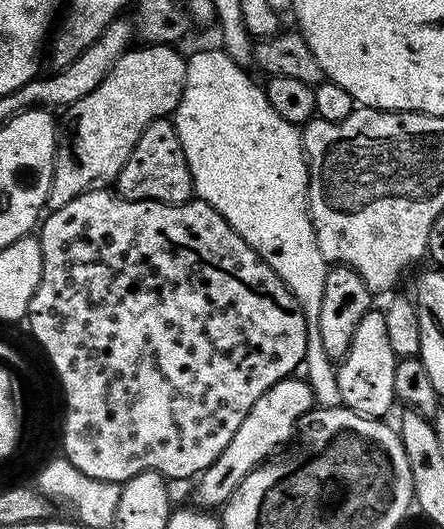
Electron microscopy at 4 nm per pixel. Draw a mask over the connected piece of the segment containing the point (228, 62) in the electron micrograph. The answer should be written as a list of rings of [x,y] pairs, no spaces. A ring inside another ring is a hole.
[[[221,47],[202,49],[199,53],[189,54],[186,62],[186,89],[182,93],[178,108],[172,114],[172,120],[180,135],[180,143],[184,147],[188,167],[192,171],[192,183],[197,200],[208,203],[216,211],[220,211],[220,215],[224,215],[226,222],[242,236],[244,243],[251,245],[262,256],[264,263],[268,263],[268,267],[272,267],[272,271],[276,271],[278,278],[292,291],[296,303],[300,303],[306,316],[306,360],[304,362],[306,373],[304,373],[304,379],[310,384],[314,404],[317,408],[336,407],[342,405],[338,370],[335,362],[328,355],[328,351],[324,351],[324,342],[320,340],[320,323],[318,322],[320,319],[320,298],[324,296],[324,279],[326,278],[328,262],[320,255],[320,247],[316,243],[316,235],[314,234],[314,224],[310,221],[310,207],[306,203],[306,192],[310,190],[310,169],[306,165],[306,153],[302,149],[302,131],[299,126],[288,123],[288,119],[280,119],[280,114],[272,108],[272,103],[268,103],[265,88],[261,84],[257,85],[246,73],[249,72],[243,66],[237,65]]]

